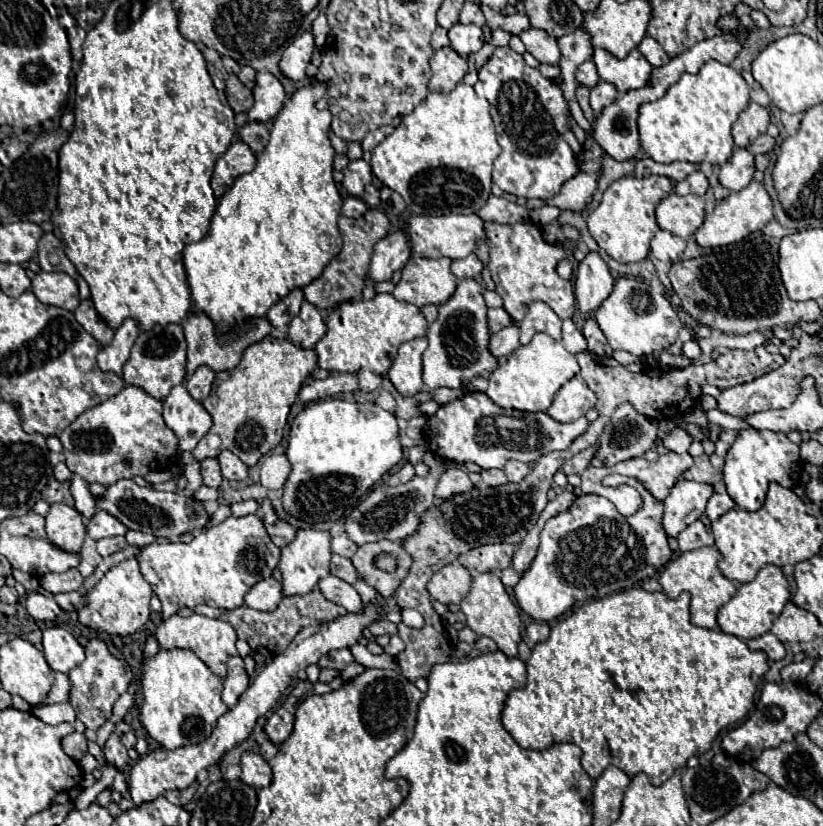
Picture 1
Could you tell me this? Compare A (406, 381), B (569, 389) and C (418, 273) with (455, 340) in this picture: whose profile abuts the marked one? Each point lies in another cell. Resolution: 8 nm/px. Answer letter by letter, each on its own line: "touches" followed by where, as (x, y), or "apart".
A: touches (421, 362)
B: apart
C: touches (452, 294)

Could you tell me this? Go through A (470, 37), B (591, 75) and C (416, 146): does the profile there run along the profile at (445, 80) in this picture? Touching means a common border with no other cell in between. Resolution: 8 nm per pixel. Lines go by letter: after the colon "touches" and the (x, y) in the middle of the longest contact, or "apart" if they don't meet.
A: touches (457, 52)
B: apart
C: touches (445, 91)

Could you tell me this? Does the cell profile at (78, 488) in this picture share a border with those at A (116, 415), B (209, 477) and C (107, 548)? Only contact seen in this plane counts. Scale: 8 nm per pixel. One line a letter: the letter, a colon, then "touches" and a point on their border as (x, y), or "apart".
A: touches (81, 477)
B: apart
C: apart

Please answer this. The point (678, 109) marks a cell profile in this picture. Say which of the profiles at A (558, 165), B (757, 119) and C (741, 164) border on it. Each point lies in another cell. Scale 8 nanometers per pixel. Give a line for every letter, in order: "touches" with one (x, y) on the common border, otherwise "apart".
A: apart
B: touches (734, 122)
C: touches (728, 158)

